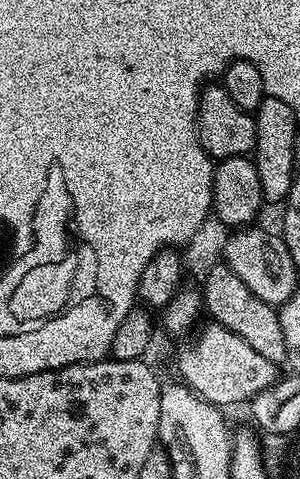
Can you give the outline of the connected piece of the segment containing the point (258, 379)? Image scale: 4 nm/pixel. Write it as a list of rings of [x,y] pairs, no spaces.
[[[215,323],[195,334],[193,345],[184,345],[176,357],[176,369],[180,372],[179,380],[188,385],[202,399],[212,405],[240,405],[251,402],[266,387],[270,387],[278,379],[277,362],[258,355],[254,347],[242,343],[238,335],[226,331],[226,327]]]

